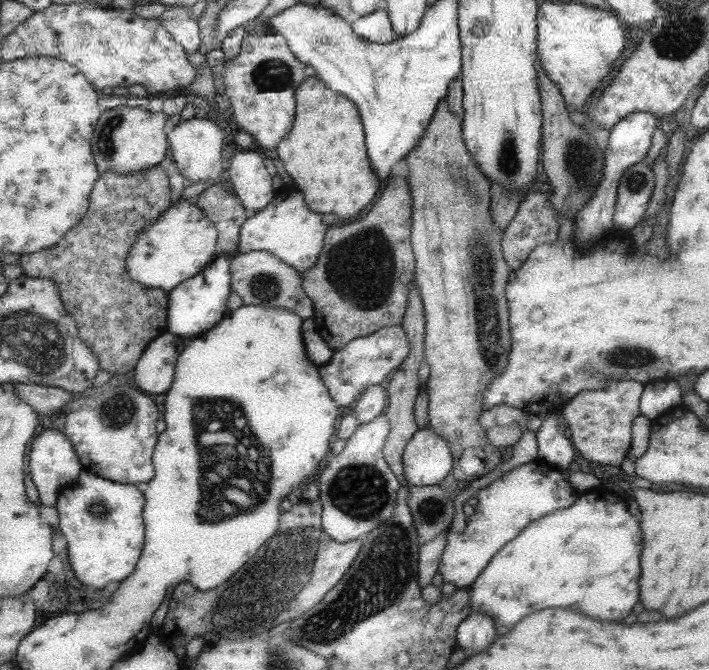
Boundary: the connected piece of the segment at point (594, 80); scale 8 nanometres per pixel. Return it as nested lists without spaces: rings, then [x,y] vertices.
[[[575,1],[559,4],[557,2],[544,2],[540,5],[536,15],[537,44],[536,56],[543,65],[544,72],[549,80],[556,83],[561,96],[569,111],[583,111],[581,106],[585,104],[587,96],[595,92],[601,86],[601,80],[611,72],[611,64],[617,60],[617,56],[623,50],[623,28],[617,22],[615,15],[607,14],[607,9],[593,10]]]

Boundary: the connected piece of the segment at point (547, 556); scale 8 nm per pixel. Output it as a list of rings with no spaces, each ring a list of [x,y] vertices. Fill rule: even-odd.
[[[596,488],[579,496],[575,504],[562,508],[561,512],[551,511],[529,524],[525,532],[517,534],[513,544],[505,544],[505,548],[489,559],[484,570],[470,584],[471,611],[491,616],[497,636],[507,634],[523,616],[543,608],[573,608],[573,612],[593,616],[593,620],[601,623],[623,620],[637,602],[637,580],[633,578],[639,578],[643,533],[639,521],[628,513],[627,505],[615,495],[616,491]]]

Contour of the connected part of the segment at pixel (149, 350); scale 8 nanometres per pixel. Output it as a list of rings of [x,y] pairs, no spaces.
[[[171,334],[152,339],[134,367],[134,382],[141,391],[153,396],[166,392],[173,378],[175,359],[185,345]]]

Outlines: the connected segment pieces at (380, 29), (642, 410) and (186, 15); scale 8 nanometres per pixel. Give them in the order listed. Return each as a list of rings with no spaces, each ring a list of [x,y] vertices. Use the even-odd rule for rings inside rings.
[[[375,9],[371,14],[356,17],[351,27],[357,36],[375,44],[391,43],[395,39],[392,23],[387,18],[387,11]]]
[[[655,379],[645,385],[645,390],[638,400],[639,415],[650,421],[665,413],[671,406],[679,406],[681,390],[675,381],[665,382],[665,379]]]
[[[167,5],[157,19],[171,34],[173,40],[184,47],[185,52],[196,52],[198,44],[200,43],[198,24],[196,19],[191,16],[189,9],[182,5]]]

